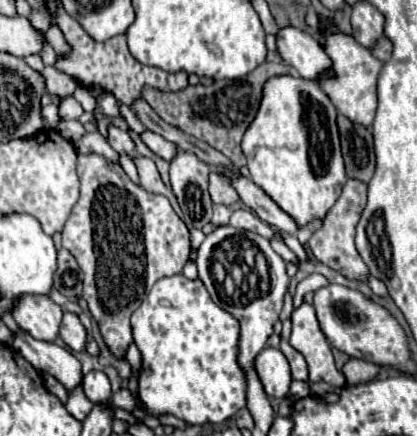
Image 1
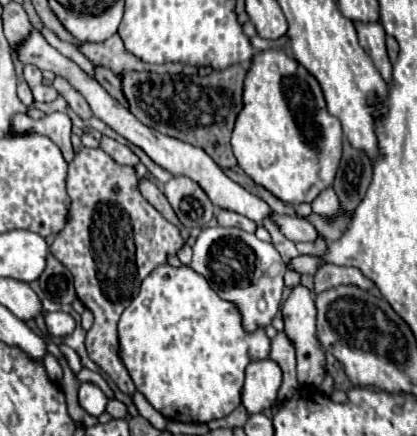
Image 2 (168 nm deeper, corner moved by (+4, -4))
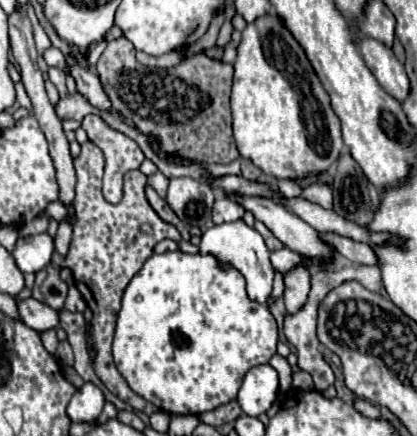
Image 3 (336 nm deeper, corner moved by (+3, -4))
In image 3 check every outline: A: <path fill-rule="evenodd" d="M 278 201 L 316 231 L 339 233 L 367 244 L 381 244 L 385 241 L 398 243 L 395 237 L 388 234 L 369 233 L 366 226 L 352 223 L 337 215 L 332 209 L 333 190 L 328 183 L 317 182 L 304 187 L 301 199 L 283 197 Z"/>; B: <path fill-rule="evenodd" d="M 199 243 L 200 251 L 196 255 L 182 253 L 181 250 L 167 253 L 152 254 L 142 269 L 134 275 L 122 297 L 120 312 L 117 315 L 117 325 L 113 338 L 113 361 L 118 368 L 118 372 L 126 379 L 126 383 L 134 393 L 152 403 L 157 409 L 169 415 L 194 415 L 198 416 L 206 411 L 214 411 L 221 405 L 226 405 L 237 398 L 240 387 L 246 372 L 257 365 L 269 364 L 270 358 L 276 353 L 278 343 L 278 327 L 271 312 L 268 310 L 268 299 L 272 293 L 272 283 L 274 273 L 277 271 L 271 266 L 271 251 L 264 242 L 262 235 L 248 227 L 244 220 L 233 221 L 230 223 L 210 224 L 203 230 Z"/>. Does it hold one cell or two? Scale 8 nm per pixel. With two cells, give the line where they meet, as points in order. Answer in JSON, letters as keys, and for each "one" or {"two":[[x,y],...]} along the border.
{"A":{"two":[[302,198],[326,209],[331,209]]},"B":{"two":[[198,252],[211,254],[223,268],[235,268],[243,277],[247,296],[267,305]]}}

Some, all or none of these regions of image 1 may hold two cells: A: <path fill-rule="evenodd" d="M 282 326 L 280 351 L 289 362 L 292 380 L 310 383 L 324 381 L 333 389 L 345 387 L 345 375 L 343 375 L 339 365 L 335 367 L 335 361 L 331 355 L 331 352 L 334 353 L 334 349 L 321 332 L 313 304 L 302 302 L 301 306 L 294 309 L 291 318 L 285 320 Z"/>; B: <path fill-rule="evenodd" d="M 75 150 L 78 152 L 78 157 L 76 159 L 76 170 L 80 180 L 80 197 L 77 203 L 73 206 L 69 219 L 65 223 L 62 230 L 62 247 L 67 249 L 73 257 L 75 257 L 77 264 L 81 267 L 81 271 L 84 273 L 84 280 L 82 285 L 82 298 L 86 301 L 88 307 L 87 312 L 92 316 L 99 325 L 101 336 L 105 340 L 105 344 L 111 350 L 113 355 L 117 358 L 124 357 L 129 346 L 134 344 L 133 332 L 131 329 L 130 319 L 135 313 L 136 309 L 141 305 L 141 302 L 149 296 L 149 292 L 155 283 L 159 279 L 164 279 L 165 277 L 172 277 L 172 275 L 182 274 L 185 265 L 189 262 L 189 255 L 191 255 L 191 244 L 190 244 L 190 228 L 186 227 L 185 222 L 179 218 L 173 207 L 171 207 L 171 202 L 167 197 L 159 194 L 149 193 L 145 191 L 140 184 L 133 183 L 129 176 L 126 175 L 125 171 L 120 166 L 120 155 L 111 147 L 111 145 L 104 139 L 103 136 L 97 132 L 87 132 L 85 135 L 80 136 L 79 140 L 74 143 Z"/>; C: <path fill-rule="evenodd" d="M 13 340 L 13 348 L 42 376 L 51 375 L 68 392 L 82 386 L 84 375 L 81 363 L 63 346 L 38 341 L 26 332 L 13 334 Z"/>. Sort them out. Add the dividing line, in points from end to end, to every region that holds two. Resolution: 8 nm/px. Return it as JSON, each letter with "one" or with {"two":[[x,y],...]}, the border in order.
{"A":{"two":[[291,318],[288,342],[304,359],[307,365],[309,381]]},"B":{"two":[[78,154],[95,153],[108,161],[119,164]]},"C":"one"}

